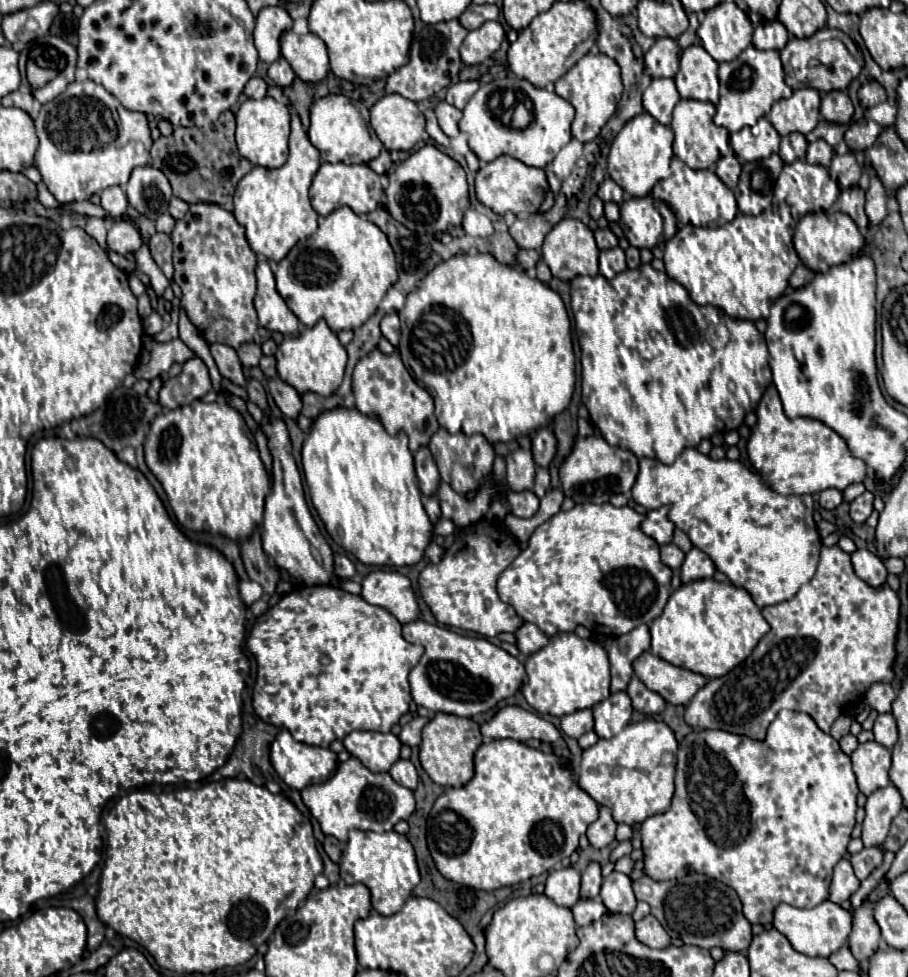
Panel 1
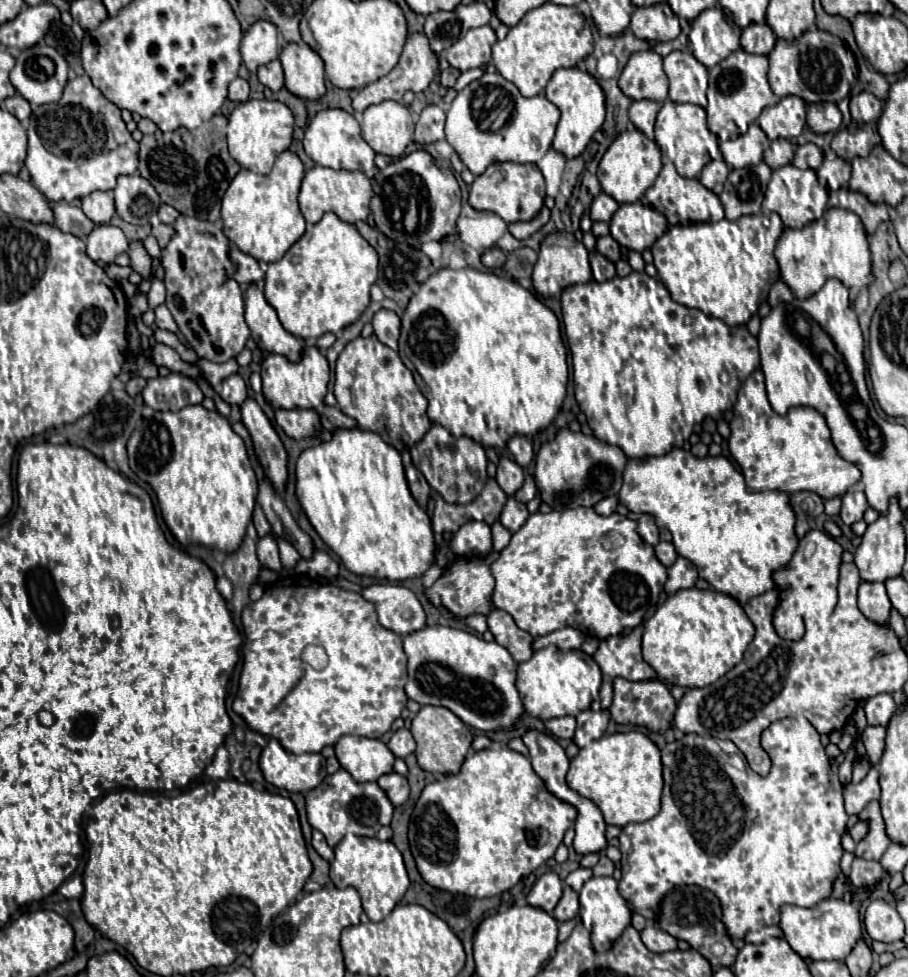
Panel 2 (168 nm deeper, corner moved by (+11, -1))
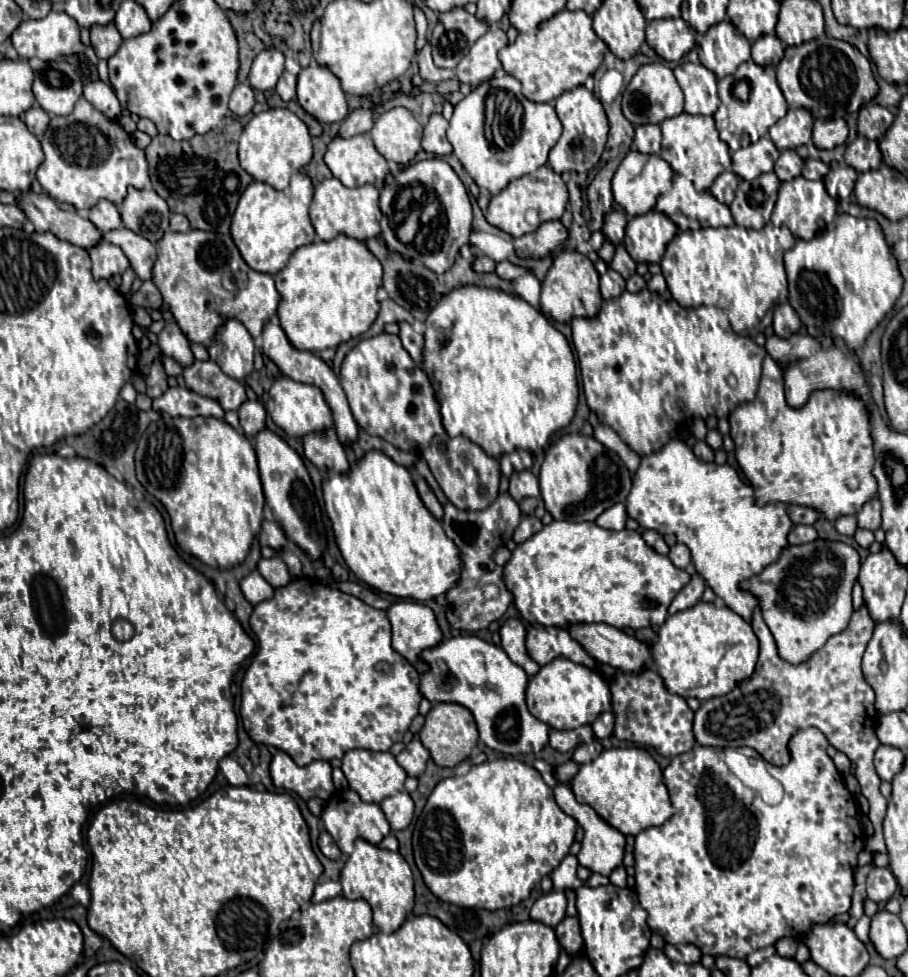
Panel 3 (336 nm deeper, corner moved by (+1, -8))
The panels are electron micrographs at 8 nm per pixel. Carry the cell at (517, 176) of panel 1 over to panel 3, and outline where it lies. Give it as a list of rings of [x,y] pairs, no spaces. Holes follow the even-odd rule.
[[[548,165],[540,167],[534,173],[524,175],[522,179],[512,181],[508,187],[504,187],[498,195],[494,195],[490,199],[488,205],[488,213],[486,213],[486,221],[494,227],[498,227],[500,231],[512,235],[512,237],[520,237],[524,233],[534,231],[532,225],[526,221],[526,211],[528,209],[536,209],[540,215],[540,221],[556,221],[562,217],[564,209],[568,203],[568,189],[566,183],[562,181],[562,177],[558,173],[554,173]]]

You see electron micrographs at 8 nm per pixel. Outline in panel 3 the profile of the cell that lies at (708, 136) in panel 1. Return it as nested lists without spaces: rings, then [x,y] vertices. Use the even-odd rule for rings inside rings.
[[[682,113],[674,119],[666,119],[660,125],[660,129],[662,129],[660,157],[668,161],[676,173],[688,177],[698,191],[706,191],[720,173],[732,170],[729,147],[720,139],[712,117]]]

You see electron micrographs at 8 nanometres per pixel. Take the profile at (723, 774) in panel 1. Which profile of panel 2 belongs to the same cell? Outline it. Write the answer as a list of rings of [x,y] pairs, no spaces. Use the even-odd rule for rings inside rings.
[[[804,716],[772,722],[762,732],[762,748],[772,760],[772,770],[764,778],[748,766],[738,770],[722,756],[710,754],[704,738],[696,738],[696,734],[686,734],[666,744],[662,750],[662,810],[652,820],[624,826],[618,836],[622,852],[620,892],[632,904],[634,912],[654,920],[654,908],[658,908],[658,900],[670,888],[698,884],[720,898],[722,922],[736,940],[744,938],[748,930],[776,926],[780,906],[784,904],[812,908],[830,896],[832,880],[840,872],[840,858],[844,853],[840,838],[847,832],[849,818],[838,780],[838,764],[826,756],[820,734]]]

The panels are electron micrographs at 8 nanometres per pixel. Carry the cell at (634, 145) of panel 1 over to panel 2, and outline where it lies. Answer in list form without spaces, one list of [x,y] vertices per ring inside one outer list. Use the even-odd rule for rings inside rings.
[[[628,126],[628,130],[620,132],[616,140],[608,146],[606,154],[602,156],[598,164],[598,180],[608,196],[612,196],[620,204],[626,204],[642,198],[642,194],[654,184],[660,168],[662,168],[662,154],[658,144],[638,128]]]

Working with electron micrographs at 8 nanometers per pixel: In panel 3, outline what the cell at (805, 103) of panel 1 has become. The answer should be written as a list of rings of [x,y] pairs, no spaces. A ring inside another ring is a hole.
[[[790,109],[770,127],[770,137],[778,151],[806,145],[812,137],[812,115],[808,115],[804,109]]]

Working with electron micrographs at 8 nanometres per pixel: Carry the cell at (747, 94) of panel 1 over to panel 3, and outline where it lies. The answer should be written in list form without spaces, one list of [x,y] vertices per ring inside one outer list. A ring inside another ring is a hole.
[[[754,61],[742,63],[734,75],[728,75],[718,81],[718,99],[720,99],[720,107],[714,113],[716,129],[720,133],[720,139],[732,151],[757,142],[762,135],[766,135],[768,127],[772,127],[788,111],[788,103],[778,87],[774,67],[760,67]],[[740,83],[748,85],[748,97],[738,95]]]

